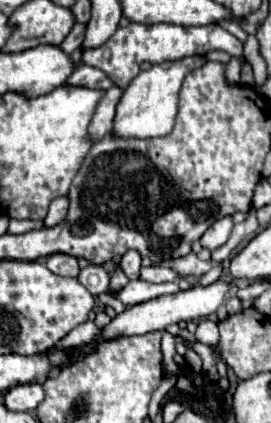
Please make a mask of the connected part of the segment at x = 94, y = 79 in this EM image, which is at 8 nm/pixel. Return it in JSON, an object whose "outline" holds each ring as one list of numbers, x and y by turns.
{"outline":[[84,63,76,65,76,69,70,73,70,77,66,79,64,85,74,85,74,87,88,87,88,89,110,89,112,81,108,81,108,77,104,73,100,73,100,69,92,69]]}

